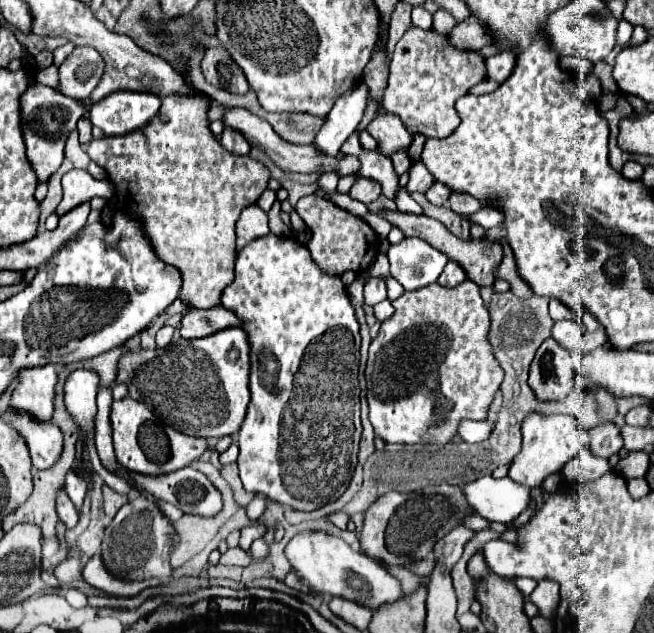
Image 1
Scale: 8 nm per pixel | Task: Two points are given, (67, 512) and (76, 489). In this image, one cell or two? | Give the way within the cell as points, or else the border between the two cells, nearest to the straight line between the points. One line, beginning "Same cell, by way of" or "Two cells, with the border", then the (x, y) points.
Two cells, with the border (65, 486), (67, 494), (69, 495), (69, 498), (71, 498), (71, 502), (75, 504), (77, 510), (79, 511)

